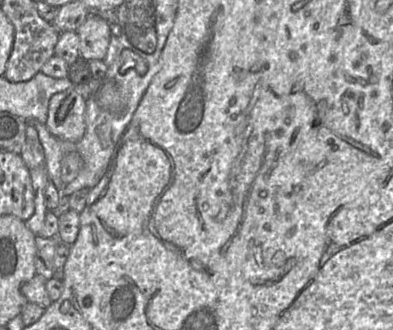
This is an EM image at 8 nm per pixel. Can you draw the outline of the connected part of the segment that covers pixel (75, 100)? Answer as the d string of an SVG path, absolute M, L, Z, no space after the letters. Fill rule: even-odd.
M75 89L53 95L45 123L48 131L60 140L78 142L86 129L85 105Z

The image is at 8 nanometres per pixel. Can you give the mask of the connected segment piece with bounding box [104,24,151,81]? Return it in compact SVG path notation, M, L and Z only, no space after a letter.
M110 25L114 36L111 36L104 58L104 64L107 66L104 81L112 81L112 79L119 77L119 74L125 73L126 75L132 68L140 75L144 75L148 58L151 57L149 53L135 48L118 25Z

